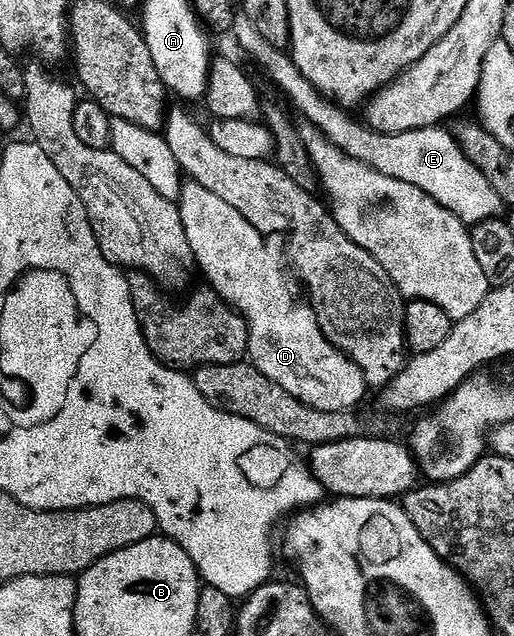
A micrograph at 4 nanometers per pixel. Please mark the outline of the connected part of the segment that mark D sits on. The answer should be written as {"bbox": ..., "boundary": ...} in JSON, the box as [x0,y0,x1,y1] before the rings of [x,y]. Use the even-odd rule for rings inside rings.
{"bbox":[179,182,367,412],"boundary":[[[189,182],[182,187],[179,197],[179,207],[181,209],[181,224],[185,227],[185,237],[187,238],[187,242],[193,251],[193,258],[196,267],[199,269],[200,275],[202,272],[202,274],[209,279],[206,280],[208,287],[212,288],[213,291],[225,301],[226,305],[228,305],[228,307],[236,313],[236,315],[242,316],[246,324],[249,326],[248,359],[251,361],[253,367],[257,368],[258,371],[263,373],[263,375],[270,379],[271,382],[277,383],[279,387],[282,387],[283,390],[287,392],[287,394],[293,395],[299,402],[306,404],[306,406],[314,408],[317,411],[347,412],[356,409],[356,404],[364,398],[365,392],[367,393],[367,385],[361,370],[351,359],[349,359],[349,357],[345,356],[344,353],[337,349],[336,346],[324,336],[324,332],[320,329],[320,324],[315,316],[300,315],[297,310],[292,308],[291,303],[278,300],[276,292],[273,290],[273,267],[271,266],[271,262],[269,260],[271,253],[265,251],[265,248],[261,247],[261,242],[265,237],[261,235],[259,230],[253,228],[253,226],[251,226],[251,224],[249,224],[249,222],[247,222],[247,220],[239,214],[238,210],[234,210],[233,207],[228,205],[228,203],[223,202],[222,199],[218,198],[214,194],[211,194],[211,192],[205,190],[203,186],[197,183]]]}

